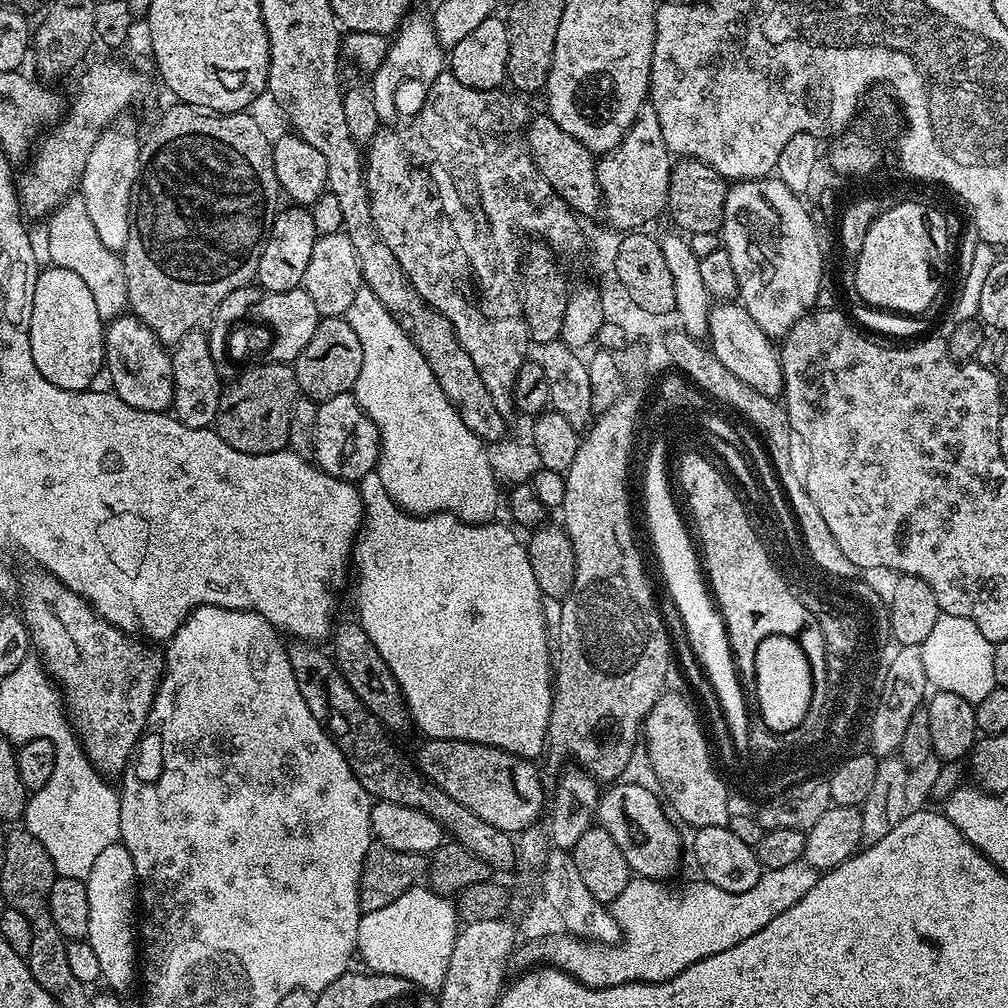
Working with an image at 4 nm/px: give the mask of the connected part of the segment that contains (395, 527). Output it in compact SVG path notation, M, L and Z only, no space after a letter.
M375 470L364 477L362 484L364 522L356 533L351 559L354 565L354 580L356 576L355 615L359 624L366 630L370 642L374 642L378 654L382 654L382 662L390 666L390 674L394 674L404 695L411 723L415 727L417 724L429 740L465 740L471 744L501 748L503 752L515 756L536 758L536 755L546 748L548 739L548 719L554 691L554 648L553 645L552 648L548 645L548 624L544 621L545 601L540 595L538 578L534 578L525 541L519 540L507 523L465 524L451 512L410 514L407 508L400 508L386 494L386 490L380 485L380 475Z

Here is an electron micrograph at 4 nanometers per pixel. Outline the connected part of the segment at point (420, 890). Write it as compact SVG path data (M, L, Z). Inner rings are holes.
M416 885L388 906L363 913L356 949L369 971L404 977L427 992L438 992L454 950L460 919L455 903L429 887Z

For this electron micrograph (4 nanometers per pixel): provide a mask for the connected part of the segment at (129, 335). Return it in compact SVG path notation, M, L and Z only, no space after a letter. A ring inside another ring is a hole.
M131 314L115 316L107 321L104 330L104 363L106 376L112 379L111 391L115 392L126 406L134 406L134 410L150 410L151 412L168 412L174 398L174 370L169 349L156 339L156 335L145 326L138 317Z

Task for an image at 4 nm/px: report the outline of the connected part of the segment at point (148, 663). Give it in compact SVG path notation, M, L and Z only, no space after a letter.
M32 570L18 580L22 619L32 636L32 647L44 671L58 685L70 723L80 737L80 746L100 775L105 778L119 777L129 767L132 751L140 740L148 724L148 715L156 697L160 680L164 676L164 658L147 643L133 638L120 628L115 628L108 620L103 620L88 603L70 590L61 580L53 578L49 572Z

